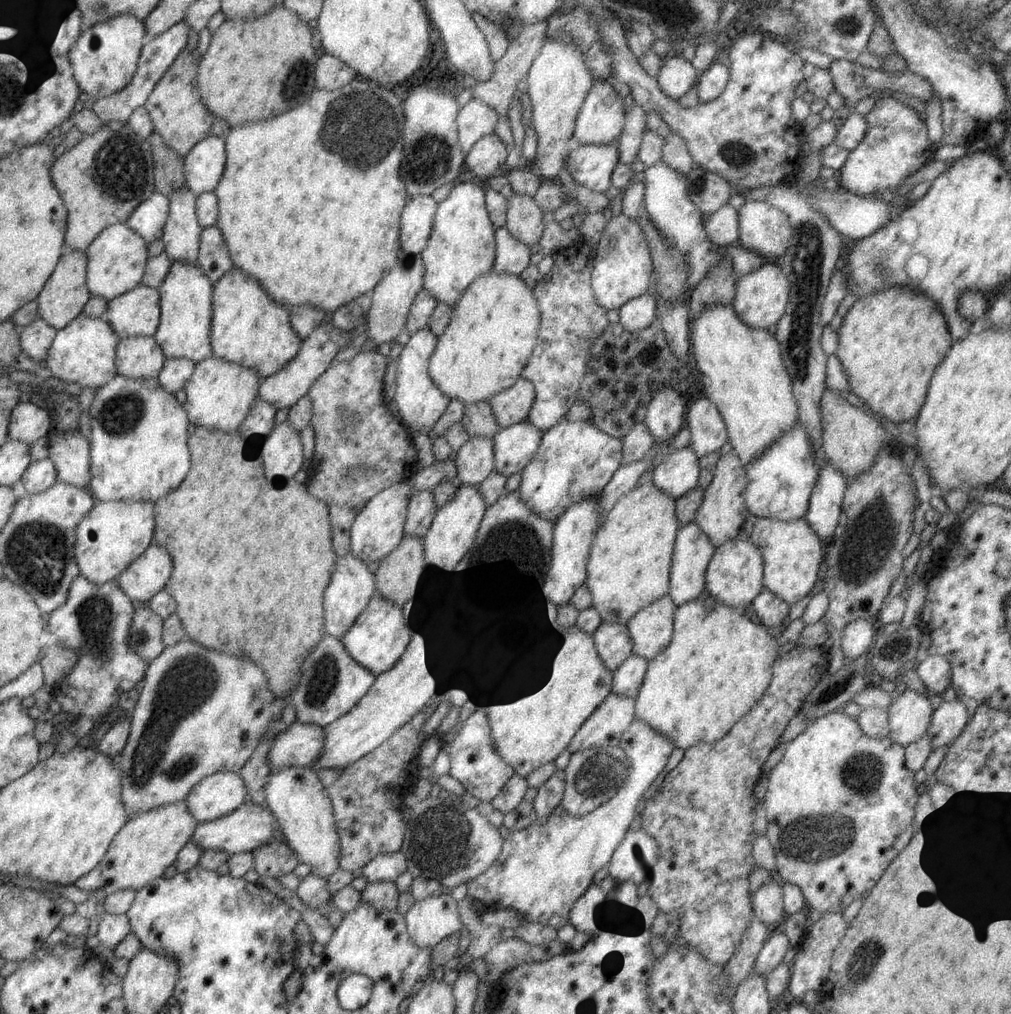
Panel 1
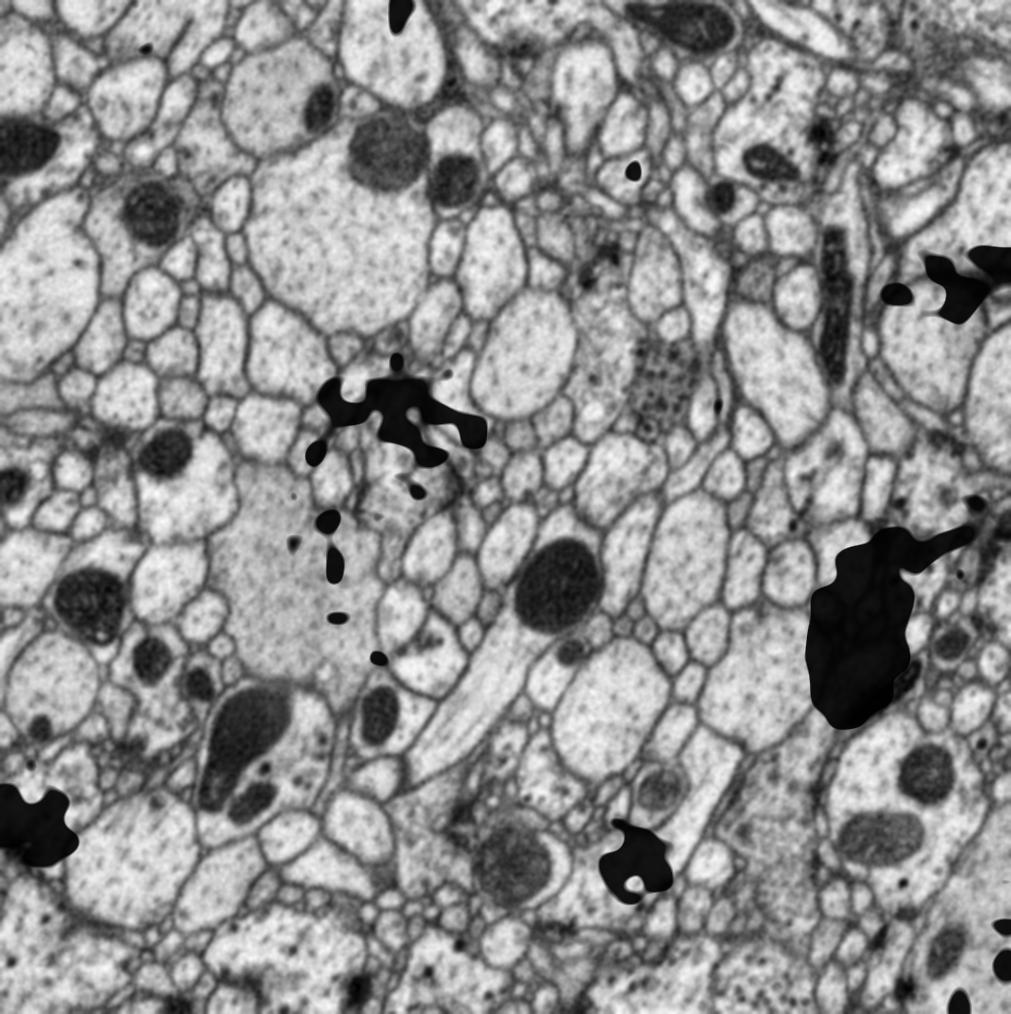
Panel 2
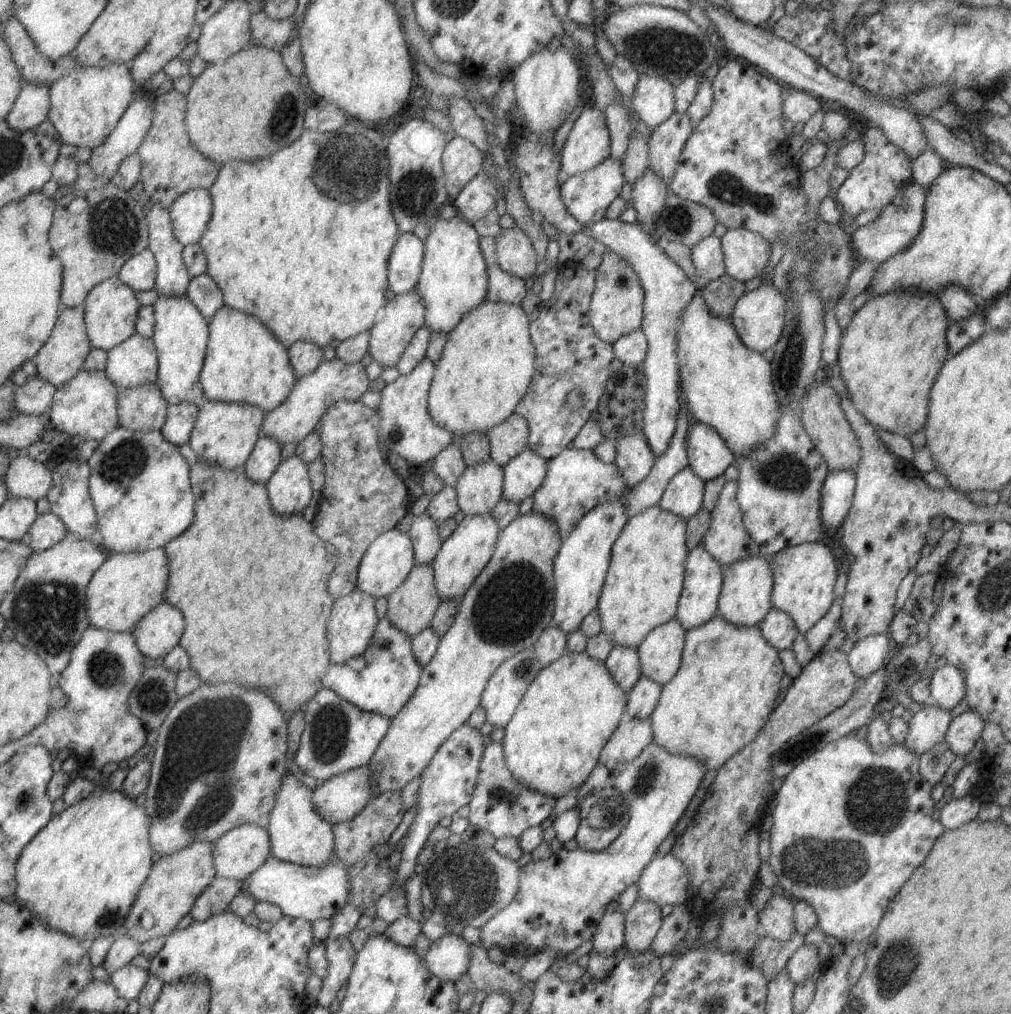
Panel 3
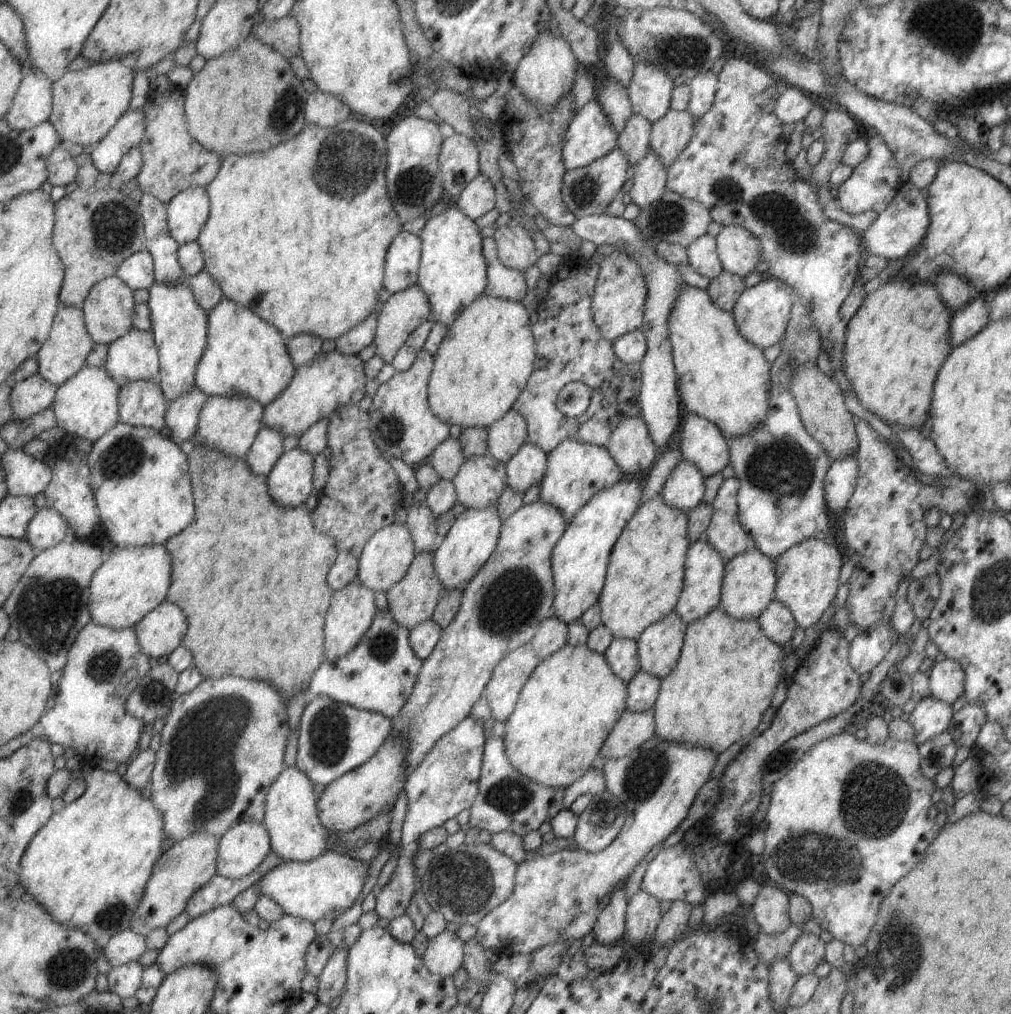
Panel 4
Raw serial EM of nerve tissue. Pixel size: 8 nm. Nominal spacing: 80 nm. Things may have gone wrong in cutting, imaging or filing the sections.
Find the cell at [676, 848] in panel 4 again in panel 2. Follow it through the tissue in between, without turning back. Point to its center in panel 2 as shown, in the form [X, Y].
[713, 863]

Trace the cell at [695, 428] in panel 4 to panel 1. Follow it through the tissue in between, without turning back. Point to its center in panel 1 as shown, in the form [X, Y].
[708, 432]

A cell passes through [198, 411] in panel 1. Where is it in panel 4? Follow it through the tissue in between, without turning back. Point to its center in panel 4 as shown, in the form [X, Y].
[229, 425]

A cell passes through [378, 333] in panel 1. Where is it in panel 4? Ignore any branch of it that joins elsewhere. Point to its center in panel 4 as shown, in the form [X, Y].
[404, 311]

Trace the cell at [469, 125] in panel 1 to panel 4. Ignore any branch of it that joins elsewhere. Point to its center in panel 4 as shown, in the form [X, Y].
[458, 164]

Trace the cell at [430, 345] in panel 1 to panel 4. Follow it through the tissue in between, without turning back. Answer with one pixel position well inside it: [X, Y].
[403, 427]

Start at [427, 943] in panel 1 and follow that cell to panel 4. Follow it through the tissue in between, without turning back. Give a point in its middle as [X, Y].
[444, 953]

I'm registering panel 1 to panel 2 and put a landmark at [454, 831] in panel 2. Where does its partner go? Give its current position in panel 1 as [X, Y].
[386, 803]

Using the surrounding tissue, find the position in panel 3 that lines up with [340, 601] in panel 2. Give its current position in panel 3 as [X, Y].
[294, 617]

